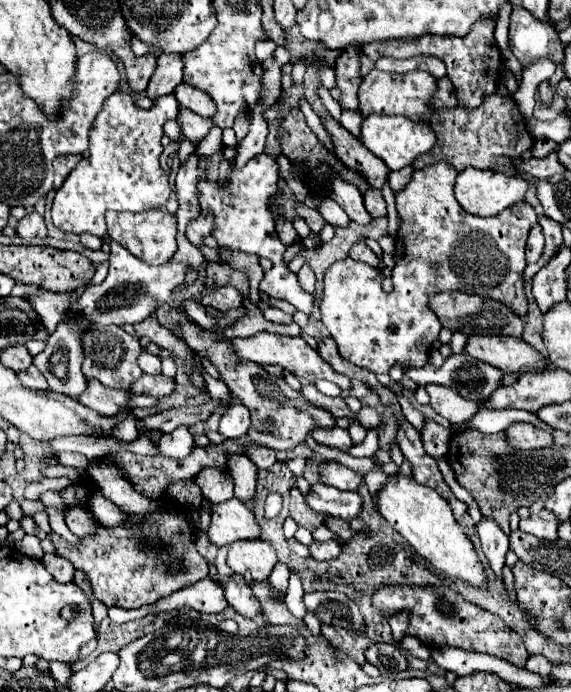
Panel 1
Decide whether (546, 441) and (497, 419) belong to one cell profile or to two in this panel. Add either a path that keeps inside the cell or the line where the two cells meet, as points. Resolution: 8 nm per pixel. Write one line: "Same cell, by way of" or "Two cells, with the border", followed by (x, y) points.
Two cells, with the border (504, 432), (507, 430), (508, 425), (512, 424), (512, 421), (530, 421), (534, 426), (553, 435)

